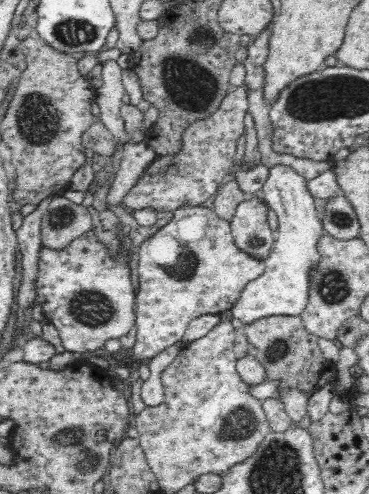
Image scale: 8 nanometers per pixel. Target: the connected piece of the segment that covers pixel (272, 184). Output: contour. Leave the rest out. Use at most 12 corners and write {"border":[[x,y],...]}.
{"border":[[269,170],[278,228],[264,273],[231,307],[244,324],[300,316],[327,234],[309,180]]}

